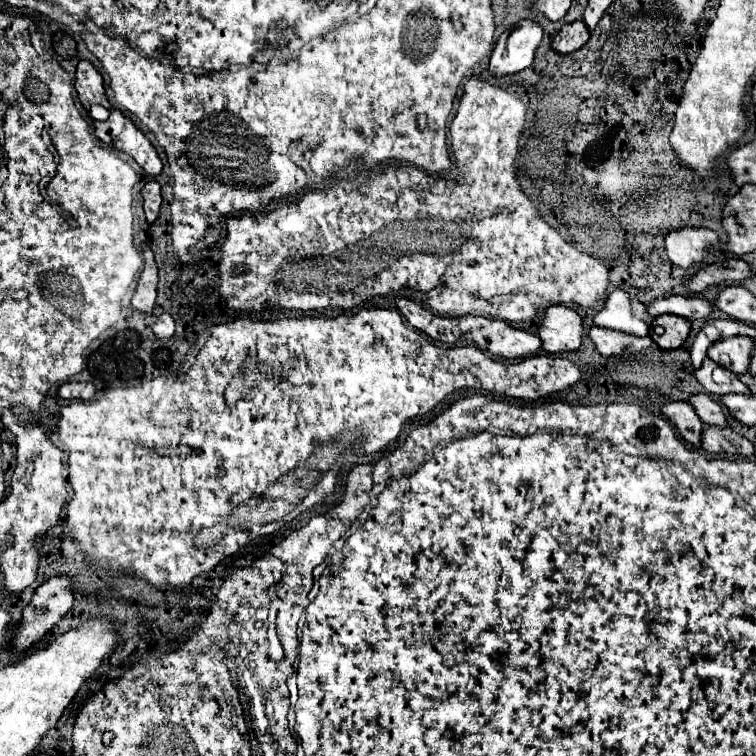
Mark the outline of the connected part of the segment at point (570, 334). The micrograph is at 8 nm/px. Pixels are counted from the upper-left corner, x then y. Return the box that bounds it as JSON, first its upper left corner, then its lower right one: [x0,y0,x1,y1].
[539,306,583,352]

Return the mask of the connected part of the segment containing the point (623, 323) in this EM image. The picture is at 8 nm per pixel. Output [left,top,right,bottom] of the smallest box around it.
[593,288,649,336]

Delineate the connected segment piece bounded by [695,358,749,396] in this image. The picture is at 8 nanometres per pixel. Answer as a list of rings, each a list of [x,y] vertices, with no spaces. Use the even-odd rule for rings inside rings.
[[[705,358],[703,366],[695,370],[695,378],[701,382],[701,386],[715,396],[725,396],[725,394],[749,394],[749,388],[737,378],[737,374],[729,372],[727,368],[721,368],[713,360]]]

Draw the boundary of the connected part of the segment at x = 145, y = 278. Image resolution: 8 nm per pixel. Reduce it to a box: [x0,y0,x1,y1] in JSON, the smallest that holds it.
[131,244,157,312]

